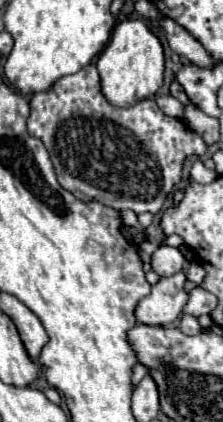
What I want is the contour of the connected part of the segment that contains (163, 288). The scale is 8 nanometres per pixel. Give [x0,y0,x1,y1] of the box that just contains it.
[135,273,189,325]

